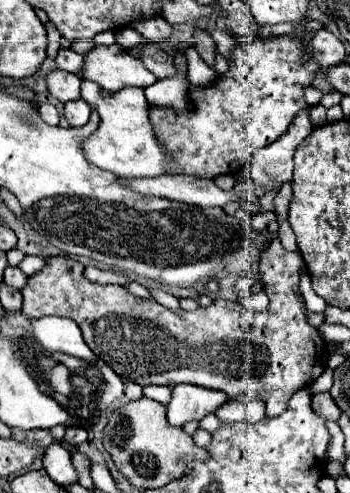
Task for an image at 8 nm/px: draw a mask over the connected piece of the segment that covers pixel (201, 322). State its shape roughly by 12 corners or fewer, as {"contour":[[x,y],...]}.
{"contour":[[275,238],[265,312],[171,312],[47,258],[27,318],[67,316],[121,380],[257,396],[267,416],[327,368]]}

